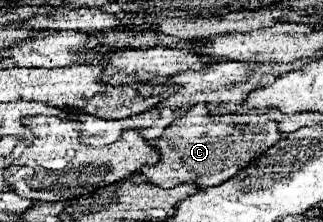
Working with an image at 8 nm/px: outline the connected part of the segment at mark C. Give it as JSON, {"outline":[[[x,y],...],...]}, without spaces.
{"outline":[[[185,115],[183,119],[175,121],[173,127],[169,127],[169,131],[165,129],[165,133],[153,141],[153,145],[159,149],[161,159],[157,165],[153,167],[143,167],[141,173],[155,185],[159,187],[175,187],[179,183],[195,183],[201,187],[213,187],[213,185],[221,185],[227,179],[231,179],[233,175],[237,175],[245,165],[249,165],[249,161],[255,161],[257,157],[261,157],[261,153],[265,153],[265,149],[269,149],[271,145],[275,145],[277,141],[281,141],[281,137],[285,137],[285,133],[279,131],[279,125],[275,121],[267,121],[265,125],[225,125],[225,123],[199,123],[197,117],[193,115]]]}

